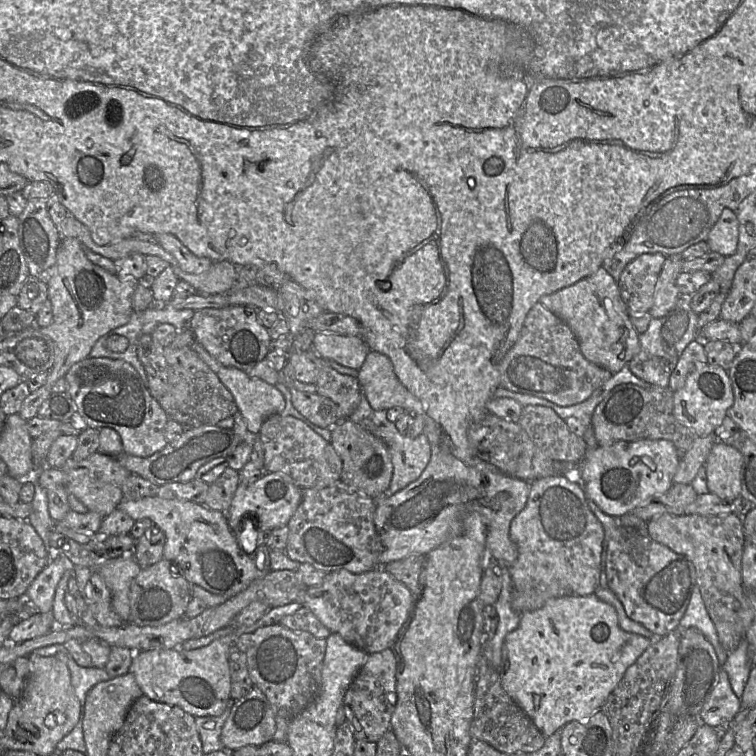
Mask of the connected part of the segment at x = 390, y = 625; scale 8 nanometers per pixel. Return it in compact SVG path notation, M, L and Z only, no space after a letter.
M379 566L362 573L346 569L329 572L320 585L307 588L300 604L308 607L331 632L340 634L345 641L367 653L375 653L392 648L398 632L408 618L412 602L413 594L410 589Z

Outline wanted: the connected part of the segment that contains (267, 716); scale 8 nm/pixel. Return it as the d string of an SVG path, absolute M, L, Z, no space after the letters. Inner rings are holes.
M253 686L248 694L234 702L220 740L228 751L246 745L259 747L273 740L275 730L274 709L264 693Z

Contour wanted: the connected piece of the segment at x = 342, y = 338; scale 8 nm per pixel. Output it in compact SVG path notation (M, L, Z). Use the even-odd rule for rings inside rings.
M323 331L315 333L313 347L323 359L335 361L355 370L361 368L370 351L360 336L347 336Z

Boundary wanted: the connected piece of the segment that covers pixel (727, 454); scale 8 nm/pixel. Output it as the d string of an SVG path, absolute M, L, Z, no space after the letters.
M715 442L704 466L710 493L728 501L741 497L743 456L737 449Z

